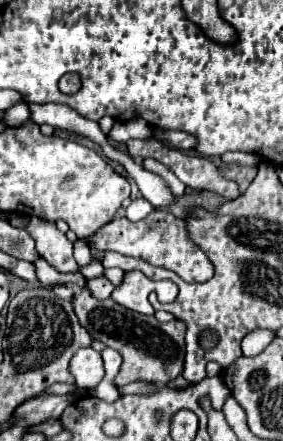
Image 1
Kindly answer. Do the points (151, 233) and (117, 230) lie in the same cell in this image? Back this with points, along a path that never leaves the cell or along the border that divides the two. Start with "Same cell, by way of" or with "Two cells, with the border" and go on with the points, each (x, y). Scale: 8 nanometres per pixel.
Same cell, by way of (137, 246), (118, 245)

